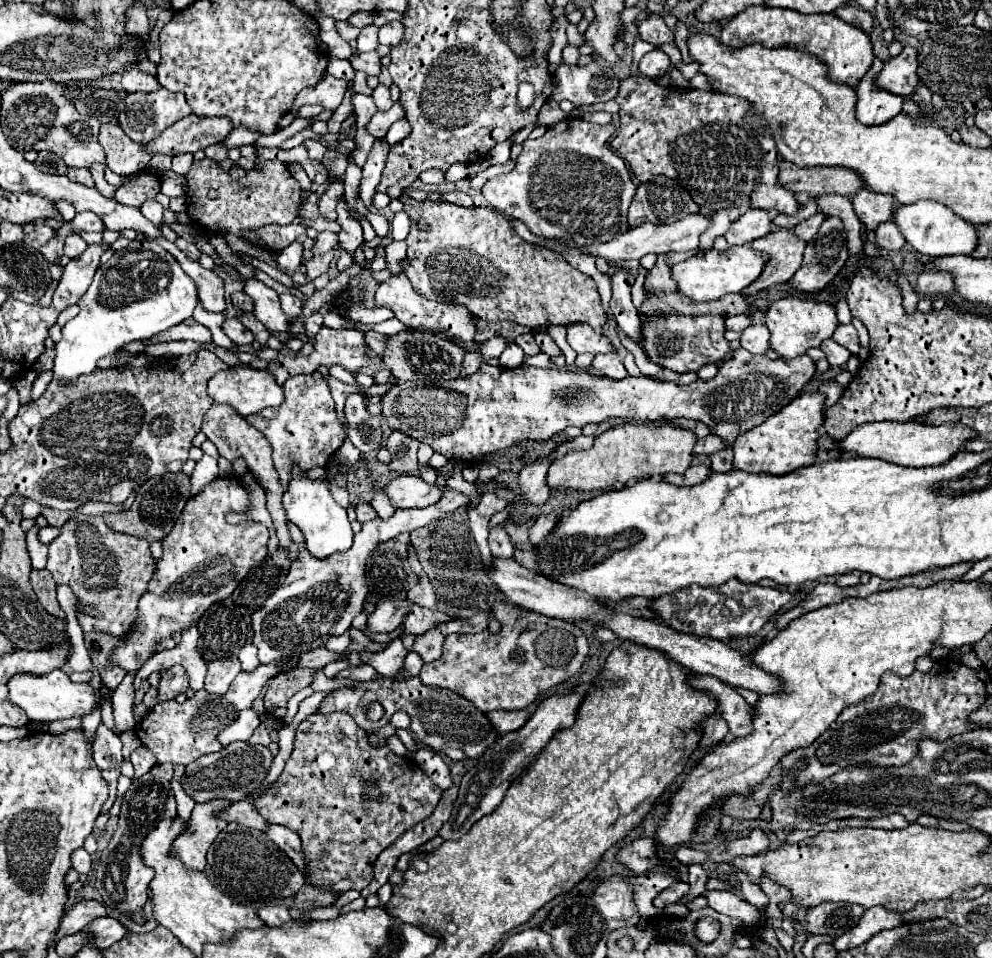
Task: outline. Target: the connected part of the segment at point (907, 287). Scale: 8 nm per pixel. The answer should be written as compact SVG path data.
M898 275L898 285L900 285L900 289L902 289L902 297L904 297L904 309L906 309L906 313L914 313L918 301L920 301L918 293L912 289L912 285L908 283L908 279L902 277L902 275Z

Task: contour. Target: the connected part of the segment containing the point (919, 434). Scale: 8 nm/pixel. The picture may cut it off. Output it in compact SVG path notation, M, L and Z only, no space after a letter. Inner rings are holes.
M882 421L882 423L864 423L856 427L848 437L838 441L838 447L842 453L852 453L858 457L876 457L904 467L928 467L928 465L946 463L954 453L962 449L962 443L970 437L974 437L974 431L970 431L964 425L952 425L952 423L924 425L920 421L906 421L906 423Z

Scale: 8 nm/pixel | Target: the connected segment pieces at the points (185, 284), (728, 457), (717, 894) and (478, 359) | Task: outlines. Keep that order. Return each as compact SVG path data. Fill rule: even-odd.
M138 239L138 247L128 247L122 251L116 251L110 261L106 261L94 275L92 285L78 301L80 313L68 321L62 327L62 339L56 343L56 357L54 357L54 369L52 377L60 383L70 383L78 375L90 375L96 371L98 359L118 353L124 345L132 341L144 341L154 337L160 331L170 329L176 323L182 323L192 317L192 311L196 307L198 291L194 281L180 269L180 263L164 251L158 243Z
M726 447L726 449L720 449L720 451L712 453L710 455L710 461L712 461L712 465L710 465L712 469L722 471L722 473L730 471L732 469L732 449Z
M706 891L706 899L712 909L728 917L740 919L744 925L752 925L758 919L760 919L760 925L766 925L766 915L762 911L758 911L754 905L746 903L744 899L740 899L730 891Z
M480 349L475 352L466 353L464 356L464 361L462 362L462 371L460 375L462 378L468 377L474 374L482 364L482 356Z

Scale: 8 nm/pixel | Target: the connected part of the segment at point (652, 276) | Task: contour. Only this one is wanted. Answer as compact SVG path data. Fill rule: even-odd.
M660 255L656 265L652 267L652 271L646 275L646 293L652 293L652 295L658 295L658 293L674 293L676 291L676 283L674 279L670 277L670 267L666 265L664 257Z

